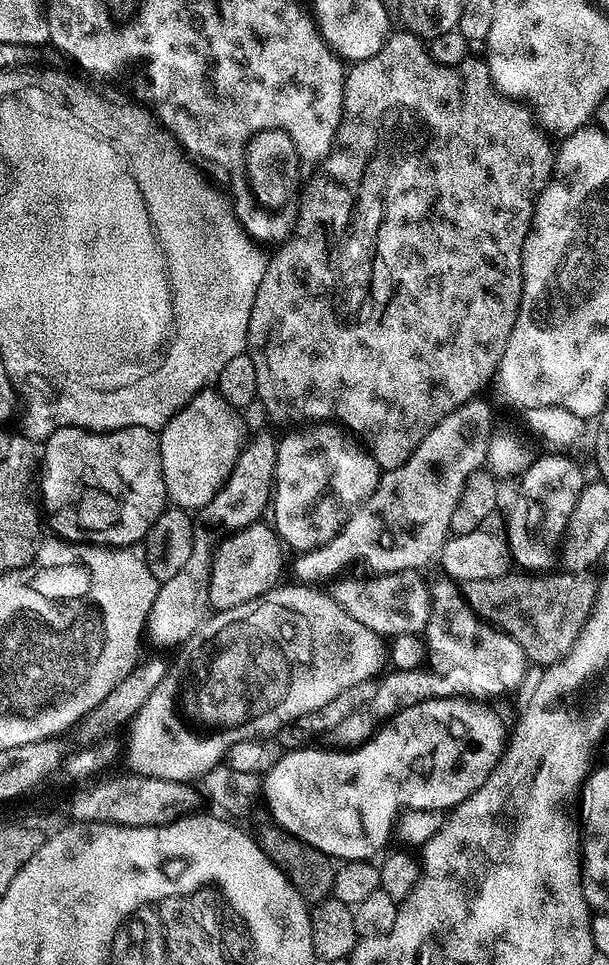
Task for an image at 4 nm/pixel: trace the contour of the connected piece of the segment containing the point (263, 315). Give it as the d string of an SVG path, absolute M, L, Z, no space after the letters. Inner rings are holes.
M407 30L393 31L388 40L374 54L374 58L357 60L347 69L344 77L344 109L340 118L340 125L336 130L334 143L327 156L321 159L318 167L308 177L302 191L299 193L300 209L296 212L296 225L292 228L292 237L281 246L276 252L276 257L272 256L266 266L266 274L262 274L262 282L258 286L258 294L254 294L254 306L250 310L250 326L248 327L248 347L246 355L254 362L254 374L258 377L258 390L256 399L266 406L266 414L269 421L274 425L288 424L291 420L300 420L296 422L339 422L347 431L355 434L362 441L365 448L371 452L376 460L376 465L382 470L397 468L414 454L414 450L458 406L466 402L477 399L480 392L488 383L497 379L502 362L502 354L506 350L506 342L510 342L510 330L514 328L514 322L518 318L518 306L522 298L522 250L528 237L528 232L532 228L532 215L536 213L536 197L540 191L548 185L552 179L552 170L554 167L554 148L550 143L549 137L537 126L534 117L527 107L521 103L509 100L506 96L501 96L500 91L494 86L490 78L487 59L469 58L458 62L454 66L439 64L433 58L431 51L426 47L425 41Z

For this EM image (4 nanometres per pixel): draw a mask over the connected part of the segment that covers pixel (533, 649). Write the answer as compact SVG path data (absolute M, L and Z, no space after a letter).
M505 574L498 578L467 581L462 588L464 599L489 624L495 626L499 631L505 632L514 642L518 642L518 646L522 646L522 650L533 665L547 666L558 663L571 650L572 643L576 641L580 633L582 612L580 616L579 586L563 584L556 576L544 576L548 574L512 575Z

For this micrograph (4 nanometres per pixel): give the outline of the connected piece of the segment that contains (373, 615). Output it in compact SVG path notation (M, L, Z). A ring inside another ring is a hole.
M402 570L401 572L381 572L379 574L368 574L365 580L359 580L358 577L352 576L349 580L337 579L336 585L330 588L330 594L334 598L334 602L338 602L338 606L342 606L342 610L346 610L346 614L350 614L350 618L358 618L358 622L362 622L362 626L374 630L378 635L385 638L395 638L398 636L411 636L413 634L423 633L428 615L430 614L430 588L419 571Z

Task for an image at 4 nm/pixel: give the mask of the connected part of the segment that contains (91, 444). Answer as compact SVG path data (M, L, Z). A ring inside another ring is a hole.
M134 426L113 432L88 432L85 428L59 428L50 434L42 444L42 475L38 480L38 492L42 497L42 508L46 513L46 524L53 528L64 542L87 542L101 546L122 547L122 544L139 545L154 526L157 518L169 507L170 501L166 482L162 474L162 454L160 453L160 437L151 428Z

